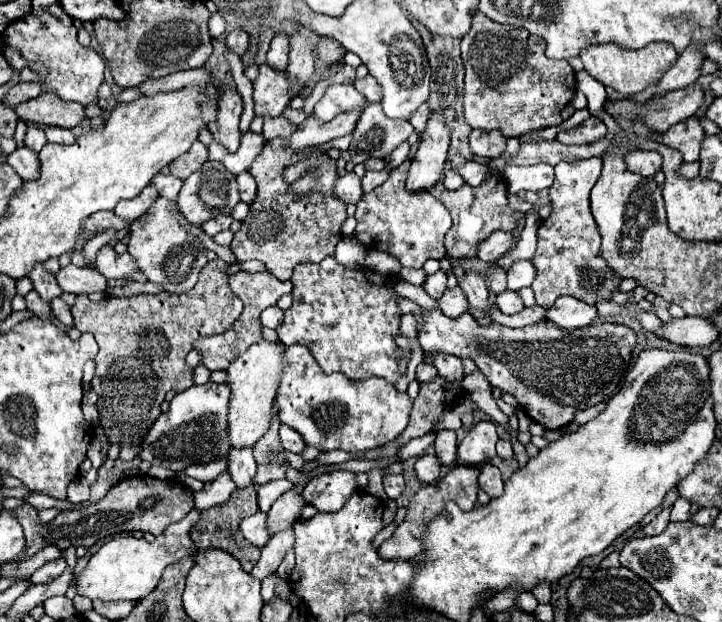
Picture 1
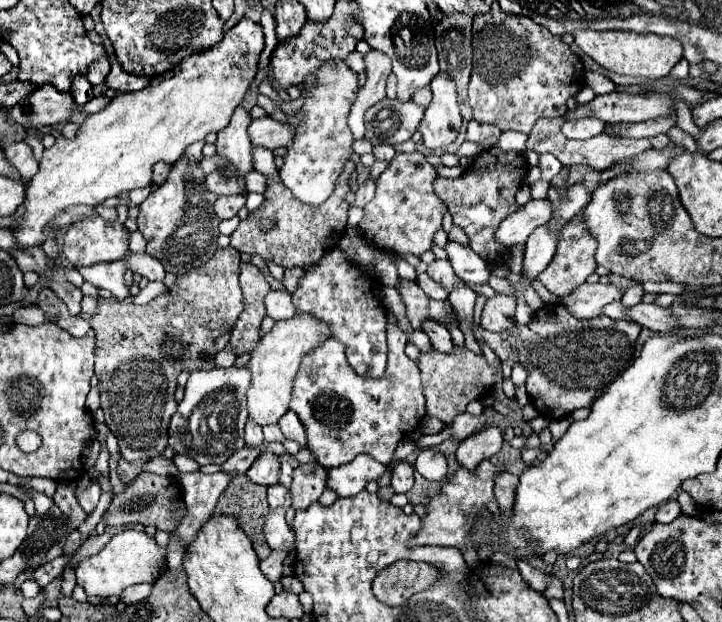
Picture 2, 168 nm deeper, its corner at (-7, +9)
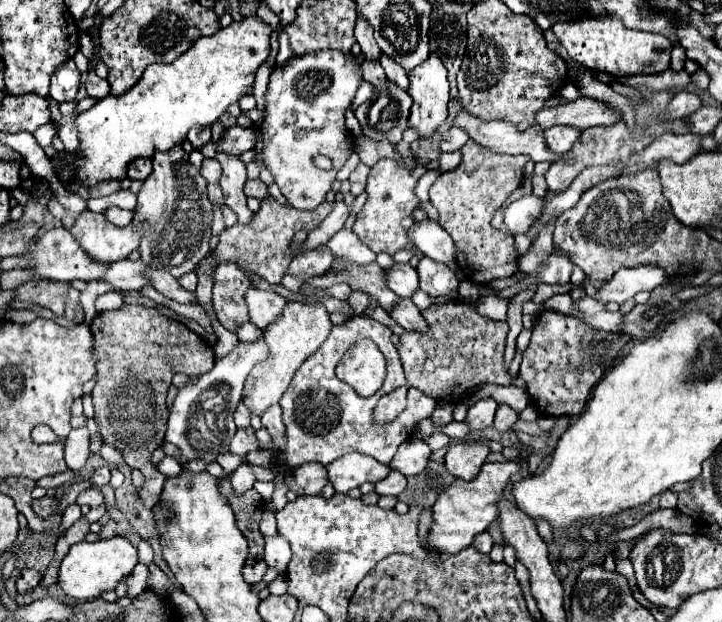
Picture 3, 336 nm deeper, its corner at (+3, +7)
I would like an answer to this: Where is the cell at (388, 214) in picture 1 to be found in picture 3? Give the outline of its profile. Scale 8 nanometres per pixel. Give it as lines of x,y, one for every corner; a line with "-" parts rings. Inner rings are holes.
380,159
370,175
368,175
368,183
366,183
366,203
362,207
362,211
356,217
354,223
354,233
360,237
360,241
370,247
374,253
388,253
394,255
398,249
402,249
410,239
408,239
408,229
414,225
414,209
418,207
418,197
414,193
416,187
416,179
410,175
410,169
398,165
394,159

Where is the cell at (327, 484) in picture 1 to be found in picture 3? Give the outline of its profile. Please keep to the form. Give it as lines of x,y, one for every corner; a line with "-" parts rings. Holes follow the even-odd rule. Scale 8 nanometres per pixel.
348,453
328,465
330,483
336,487
338,493
348,493
350,489
360,487
366,481
378,483
384,477
388,477
388,473
388,465
382,465
374,457
362,453

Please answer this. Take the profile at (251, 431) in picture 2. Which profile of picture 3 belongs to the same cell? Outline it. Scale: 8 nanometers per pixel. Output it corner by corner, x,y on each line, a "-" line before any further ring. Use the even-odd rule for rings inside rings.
240,401
236,411
234,411
234,423
236,427
250,427
250,411
246,409
246,405

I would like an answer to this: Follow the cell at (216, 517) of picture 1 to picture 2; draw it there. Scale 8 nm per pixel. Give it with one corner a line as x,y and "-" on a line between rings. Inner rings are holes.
238,475
228,483
214,509
214,515
236,517
240,529
250,537
254,551
260,559
266,559
272,551
262,535
266,513
268,513
266,487
252,483
246,475

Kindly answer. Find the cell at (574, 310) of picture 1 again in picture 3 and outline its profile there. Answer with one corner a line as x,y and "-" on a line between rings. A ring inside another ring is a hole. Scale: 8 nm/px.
642,265
634,269
618,269
618,273
606,281
594,295
594,299
608,303
626,303
640,291
652,291
666,281
666,271
656,265

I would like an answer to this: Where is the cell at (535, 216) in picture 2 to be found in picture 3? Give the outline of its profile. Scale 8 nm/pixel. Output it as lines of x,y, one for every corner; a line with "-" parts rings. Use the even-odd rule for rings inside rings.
530,193
508,205
504,213
504,223
514,235
518,235
518,233
526,233
530,225
538,221
540,215
542,215
542,197

